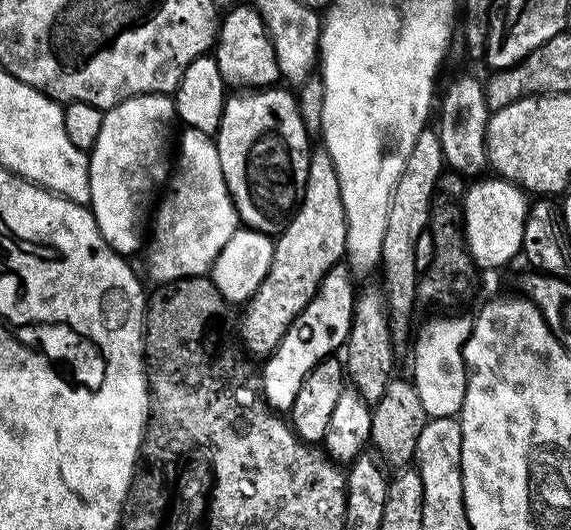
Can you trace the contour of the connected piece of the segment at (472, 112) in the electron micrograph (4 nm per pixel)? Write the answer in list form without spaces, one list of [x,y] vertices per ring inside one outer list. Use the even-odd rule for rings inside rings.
[[[461,75],[446,87],[442,101],[440,98],[439,107],[440,103],[441,113],[437,132],[446,166],[465,177],[480,176],[484,172],[482,170],[486,170],[488,166],[485,139],[490,116],[482,82],[469,75]]]

